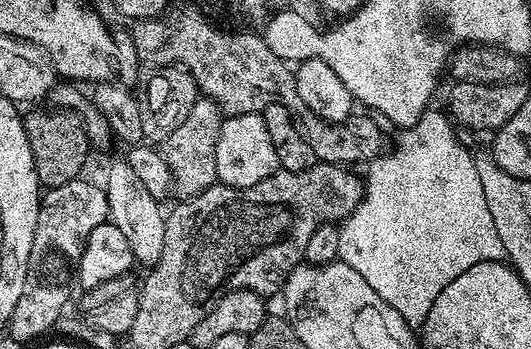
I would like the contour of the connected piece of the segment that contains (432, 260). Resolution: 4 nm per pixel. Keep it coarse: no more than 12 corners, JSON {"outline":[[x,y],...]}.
{"outline":[[427,109],[338,227],[421,328],[444,285],[506,259],[471,148]]}

